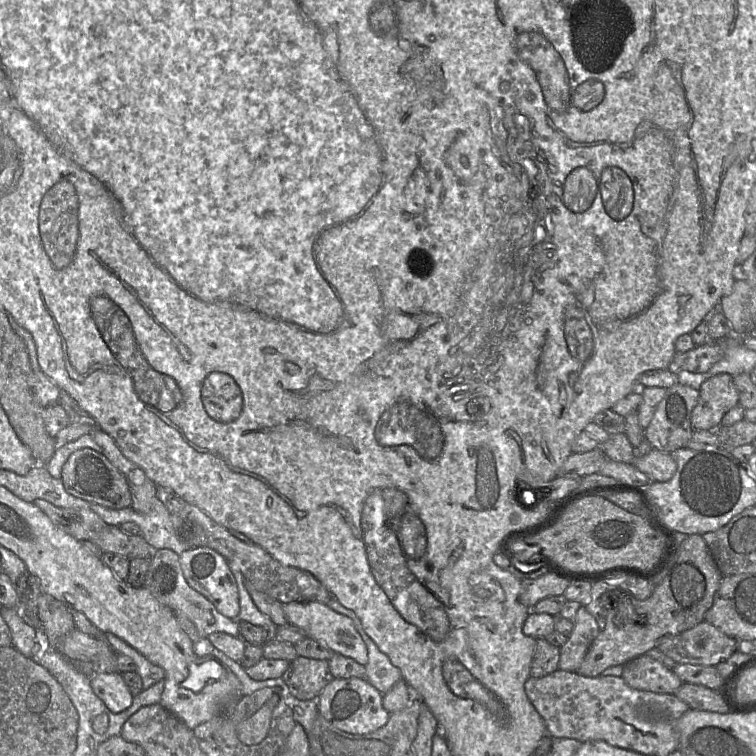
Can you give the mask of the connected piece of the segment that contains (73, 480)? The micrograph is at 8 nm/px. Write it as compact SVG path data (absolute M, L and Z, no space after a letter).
M90 448L75 451L64 464L61 479L69 494L90 503L115 510L129 508L132 505L127 479L102 452Z

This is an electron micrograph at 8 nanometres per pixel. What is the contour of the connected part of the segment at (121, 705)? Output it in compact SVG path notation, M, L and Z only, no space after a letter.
M121 673L94 674L90 685L95 695L104 702L114 714L128 709L133 702L133 695L125 684Z

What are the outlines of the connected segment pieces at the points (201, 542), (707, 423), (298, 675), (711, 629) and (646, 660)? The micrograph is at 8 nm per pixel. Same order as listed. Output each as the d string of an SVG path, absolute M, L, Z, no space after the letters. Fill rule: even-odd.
M157 487L157 498L166 506L178 539L190 548L208 547L221 554L231 564L236 564L253 587L282 604L317 601L328 603L332 599L327 588L310 572L285 566L256 544L247 544L234 537L228 529L219 525L198 507L189 504L174 492Z
M720 373L710 377L699 388L698 403L691 414L693 429L714 431L721 424L723 416L738 402L733 376Z
M298 656L282 676L291 694L299 700L316 700L333 679L327 660Z
M704 620L689 630L664 639L657 648L677 664L716 666L737 651L737 644L738 640Z
M644 654L624 666L621 677L633 689L660 694L674 694L683 684L673 670Z

